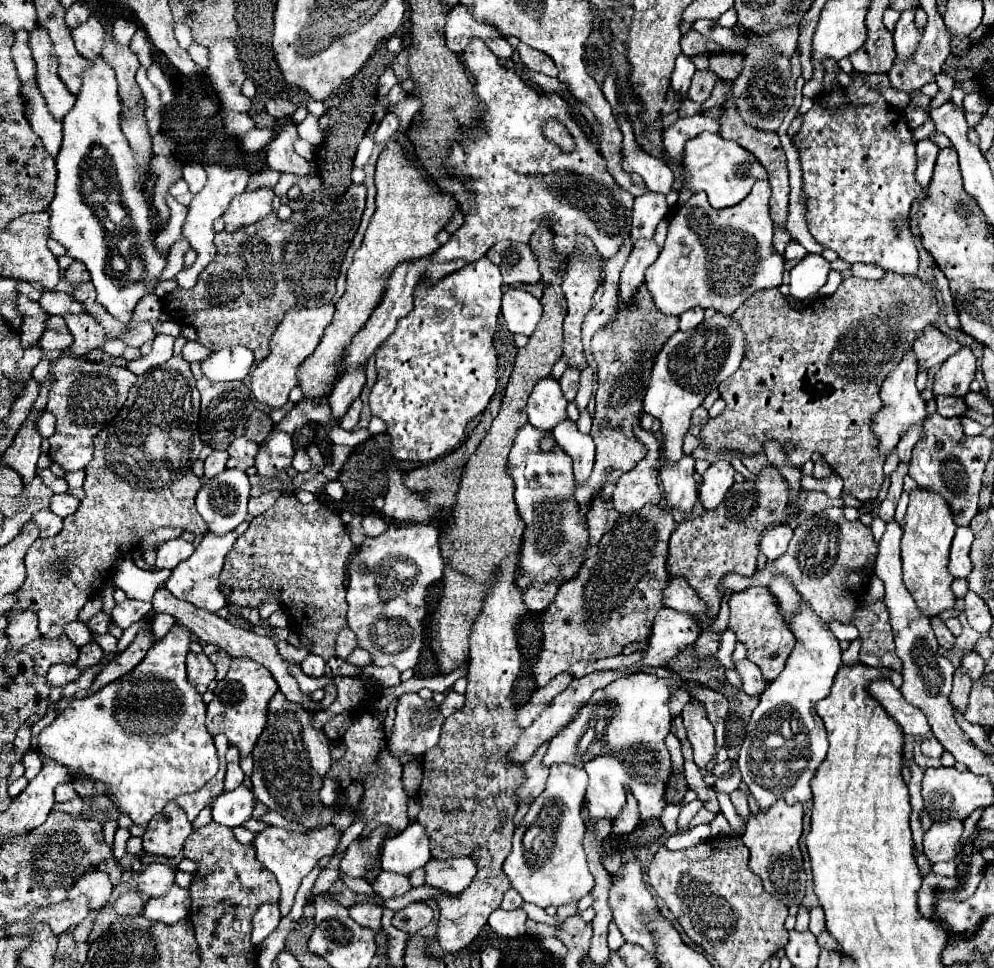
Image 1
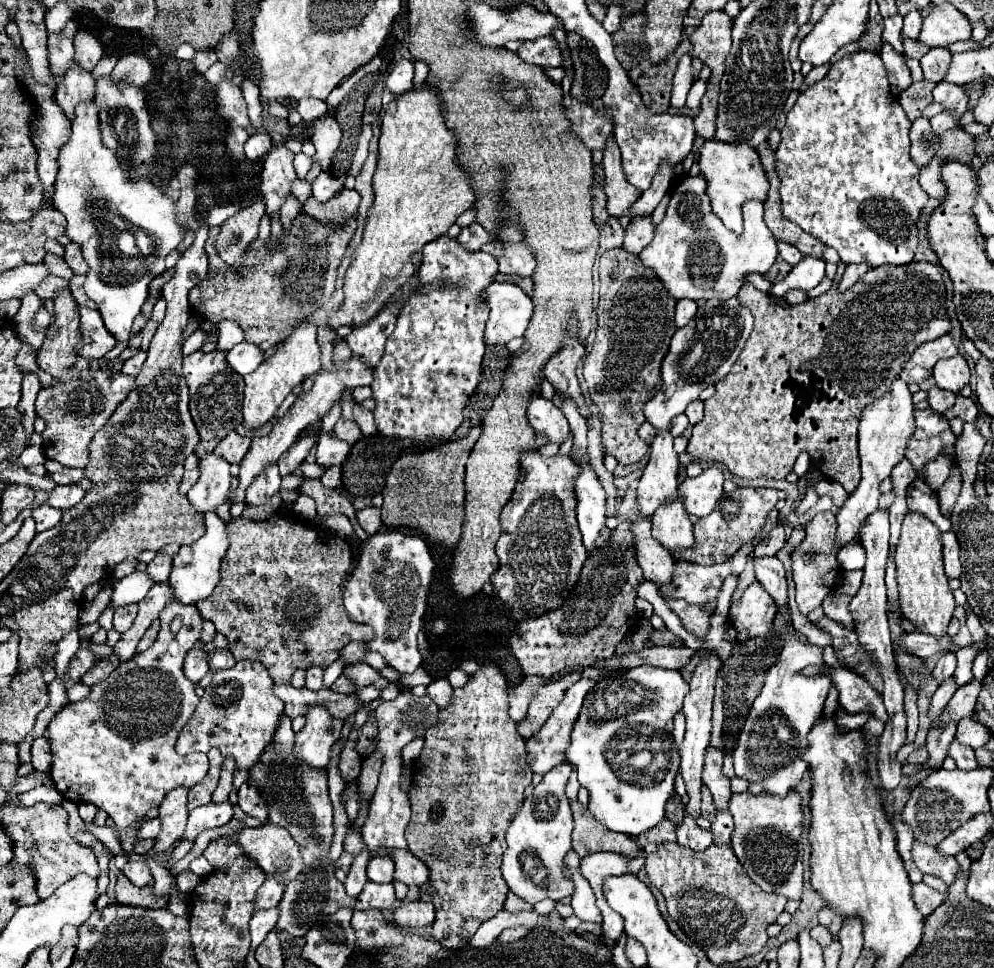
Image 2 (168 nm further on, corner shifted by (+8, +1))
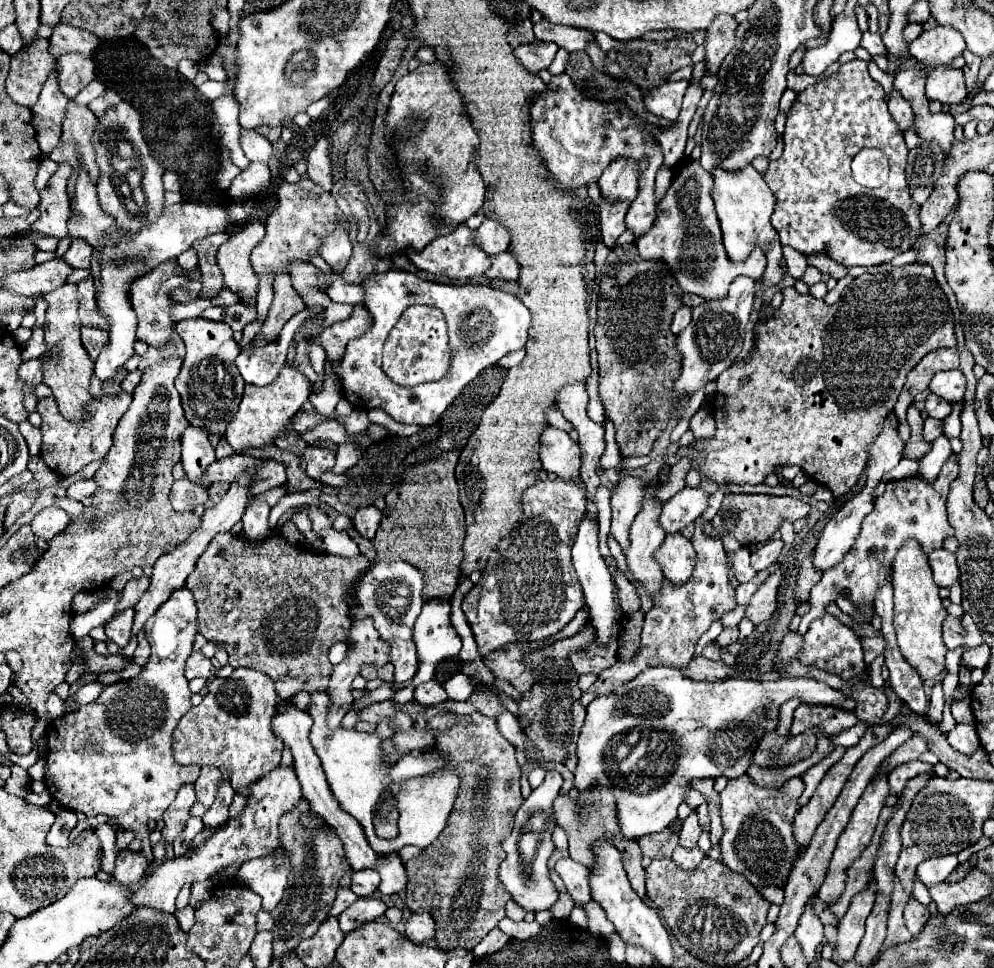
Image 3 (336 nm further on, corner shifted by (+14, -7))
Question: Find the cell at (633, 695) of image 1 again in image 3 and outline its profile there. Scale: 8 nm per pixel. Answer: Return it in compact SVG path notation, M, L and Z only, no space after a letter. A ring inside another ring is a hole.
M656 666L656 668L646 668L640 672L634 680L636 686L642 686L642 690L628 692L624 696L618 694L606 694L598 696L592 700L586 708L586 720L578 736L578 766L576 766L576 780L574 788L582 794L592 790L594 786L608 788L618 806L618 826L620 832L624 834L626 840L636 840L644 834L654 834L664 830L668 824L672 824L678 816L678 806L682 804L682 794L684 788L690 788L692 778L718 778L724 776L728 780L740 778L748 766L750 766L750 754L758 746L758 738L766 732L772 730L778 724L778 710L780 704L784 704L790 698L800 698L806 704L816 704L816 706L834 706L852 712L854 710L854 700L844 696L840 690L830 688L824 682L818 682L810 676L800 676L800 678L782 678L776 682L758 682L758 680L722 680L720 684L712 682L694 682L686 676L682 676L680 670L668 668L668 666ZM644 738L644 750L640 748L640 770L638 778L640 780L630 780L622 774L622 762L632 754L636 746L642 746Z

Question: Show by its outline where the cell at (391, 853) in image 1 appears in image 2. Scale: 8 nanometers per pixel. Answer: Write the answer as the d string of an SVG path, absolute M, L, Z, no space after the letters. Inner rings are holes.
M374 856L368 866L366 866L366 876L368 880L372 882L378 882L378 884L384 884L384 882L392 882L394 874L394 864L388 856Z

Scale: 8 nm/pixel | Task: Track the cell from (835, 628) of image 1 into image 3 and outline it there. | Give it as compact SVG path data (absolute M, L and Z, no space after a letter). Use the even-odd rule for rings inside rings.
M952 456L944 464L944 468L934 484L924 484L922 480L916 480L916 478L888 482L886 492L876 498L874 510L864 518L862 530L856 538L854 546L846 552L844 560L840 564L836 564L834 568L826 570L822 580L812 588L812 596L810 596L812 608L802 616L798 632L804 634L812 620L824 616L824 606L828 602L834 602L834 598L836 598L836 594L840 594L840 590L850 594L854 604L860 604L860 600L872 602L874 594L876 594L876 584L880 584L880 580L884 580L884 576L890 572L896 550L908 538L916 538L926 554L940 548L944 538L954 534L952 526L946 520L946 498L948 498L948 486L956 476L958 476L956 456Z

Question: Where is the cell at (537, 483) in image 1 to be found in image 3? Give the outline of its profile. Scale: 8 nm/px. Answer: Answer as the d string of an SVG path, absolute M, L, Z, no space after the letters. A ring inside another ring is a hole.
M536 480L532 488L524 490L520 522L492 550L480 582L462 602L482 656L514 640L534 642L554 636L584 606L584 594L570 558L580 516L586 512L584 502L582 480Z

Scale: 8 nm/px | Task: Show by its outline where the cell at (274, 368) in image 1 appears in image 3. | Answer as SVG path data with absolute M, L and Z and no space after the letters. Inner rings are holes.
M284 364L278 378L268 386L246 384L240 408L238 408L232 424L228 424L224 438L238 454L244 452L246 448L262 448L264 444L272 442L278 434L282 434L286 430L286 426L290 424L290 418L302 408L302 404L308 400L310 392L312 392L312 382L308 380L308 376L302 374L298 370L298 366L290 366L290 364Z

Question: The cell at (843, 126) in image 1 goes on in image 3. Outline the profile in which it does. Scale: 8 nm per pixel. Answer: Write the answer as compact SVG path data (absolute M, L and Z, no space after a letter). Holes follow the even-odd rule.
M846 62L830 78L800 92L788 112L782 138L784 154L778 160L772 160L768 170L764 172L764 180L772 188L772 194L776 198L772 226L780 234L782 244L788 244L802 254L826 252L834 262L842 266L864 268L882 266L898 254L914 248L922 226L918 218L920 206L912 200L904 172L908 148L904 144L904 134L888 112L884 88L868 72L868 62ZM864 148L878 148L890 160L888 182L874 190L856 184L850 170L852 158Z

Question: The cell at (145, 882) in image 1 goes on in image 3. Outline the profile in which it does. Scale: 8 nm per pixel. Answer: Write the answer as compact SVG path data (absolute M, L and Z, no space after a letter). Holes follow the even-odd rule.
M122 850L122 852L118 852L116 870L112 876L122 886L136 886L144 878L146 868L148 868L148 862L140 852L134 854L130 850Z

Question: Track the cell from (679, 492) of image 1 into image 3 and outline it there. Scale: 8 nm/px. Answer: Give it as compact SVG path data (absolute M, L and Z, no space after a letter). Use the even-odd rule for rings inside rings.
M680 532L666 534L666 540L654 554L660 564L664 576L674 584L684 584L692 576L692 568L696 562L696 552L692 542Z

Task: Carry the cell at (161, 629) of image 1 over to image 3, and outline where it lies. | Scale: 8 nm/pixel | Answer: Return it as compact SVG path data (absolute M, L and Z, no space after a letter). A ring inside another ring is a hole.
M140 630L138 632L138 648L136 648L134 656L132 656L132 662L138 664L138 666L144 666L146 660L148 660L148 656L150 656L150 644L146 640L146 632Z

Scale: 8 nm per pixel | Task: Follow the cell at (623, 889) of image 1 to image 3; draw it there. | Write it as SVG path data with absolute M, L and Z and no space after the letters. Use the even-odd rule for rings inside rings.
M562 858L556 862L554 868L560 878L564 880L568 894L574 898L574 902L578 904L588 904L590 898L590 878L592 878L592 870L588 866L582 866L578 862L574 862L572 858Z

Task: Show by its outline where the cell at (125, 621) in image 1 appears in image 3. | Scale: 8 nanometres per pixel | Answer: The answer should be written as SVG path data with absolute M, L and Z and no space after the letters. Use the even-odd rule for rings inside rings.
M128 608L124 612L120 612L118 616L114 616L112 622L108 622L106 628L106 636L116 642L120 648L124 648L130 640L130 628L132 628L132 620L134 620L134 610Z

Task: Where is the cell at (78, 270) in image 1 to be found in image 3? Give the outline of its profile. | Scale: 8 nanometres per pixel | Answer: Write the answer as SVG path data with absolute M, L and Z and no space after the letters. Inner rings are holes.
M72 240L68 252L62 256L64 262L68 262L72 268L90 268L92 248L84 244L84 240Z

